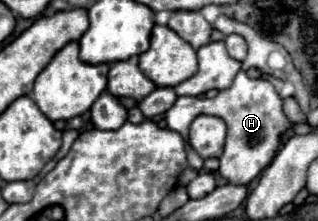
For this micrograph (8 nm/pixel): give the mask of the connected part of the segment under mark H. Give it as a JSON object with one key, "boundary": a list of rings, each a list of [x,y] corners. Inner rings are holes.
{"boundary":[[[244,71],[234,77],[232,87],[218,91],[214,99],[206,97],[178,97],[176,103],[166,111],[166,127],[180,133],[186,142],[187,161],[191,168],[200,171],[203,159],[188,143],[188,127],[198,115],[216,115],[224,119],[228,132],[224,144],[224,153],[220,157],[220,175],[234,185],[248,185],[254,181],[274,159],[280,147],[280,135],[290,129],[290,121],[282,113],[282,99],[276,95],[274,87],[266,79],[250,79]]]}

